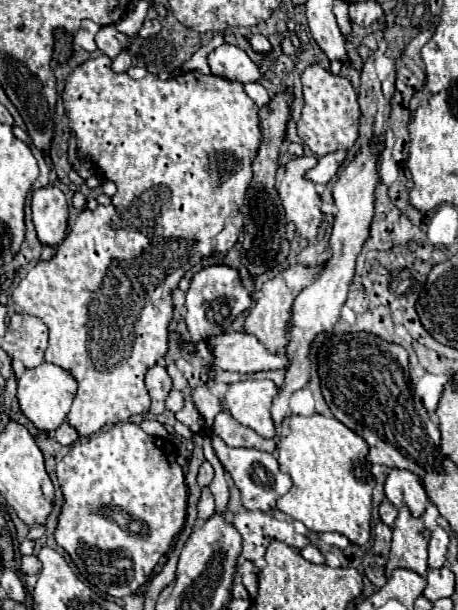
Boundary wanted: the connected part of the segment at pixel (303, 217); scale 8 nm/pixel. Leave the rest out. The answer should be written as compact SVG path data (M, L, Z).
M315 156L293 158L277 184L287 222L293 222L297 226L297 232L307 240L313 240L317 236L317 228L323 220L321 200L315 192L315 184L303 178L303 174L311 170L315 162Z

